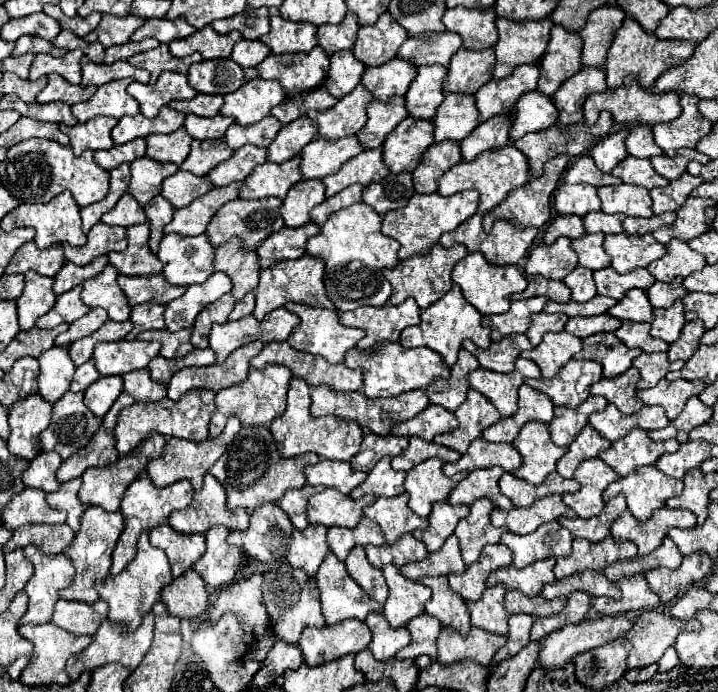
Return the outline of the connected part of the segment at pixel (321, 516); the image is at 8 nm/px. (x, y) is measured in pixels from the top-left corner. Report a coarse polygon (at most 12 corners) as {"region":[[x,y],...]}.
{"region":[[326,488],[308,500],[308,522],[326,528],[354,528],[362,508],[376,496],[358,500]]}

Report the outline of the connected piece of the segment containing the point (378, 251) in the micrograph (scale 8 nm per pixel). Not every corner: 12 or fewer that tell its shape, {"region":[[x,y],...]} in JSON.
{"region":[[358,202],[328,218],[306,252],[326,262],[340,312],[384,306],[400,244]]}

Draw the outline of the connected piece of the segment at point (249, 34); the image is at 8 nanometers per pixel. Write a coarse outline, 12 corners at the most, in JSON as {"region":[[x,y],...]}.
{"region":[[246,8],[242,14],[212,22],[218,34],[242,32],[258,40],[270,32],[268,8]]}

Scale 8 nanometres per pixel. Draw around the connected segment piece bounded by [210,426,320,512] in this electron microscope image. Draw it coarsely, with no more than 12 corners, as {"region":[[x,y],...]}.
{"region":[[266,426],[240,436],[210,466],[228,508],[276,502],[306,484],[320,458],[282,458]]}

